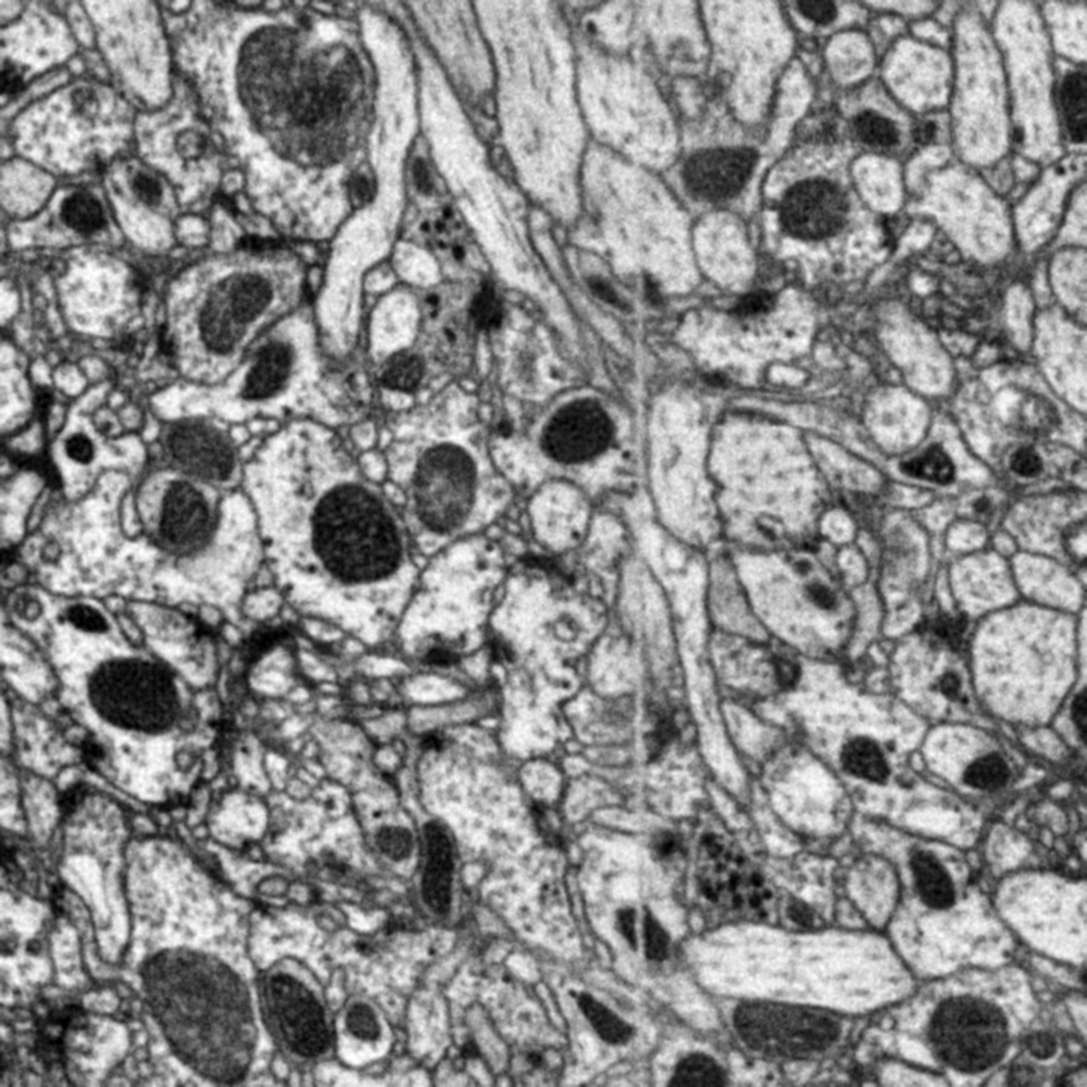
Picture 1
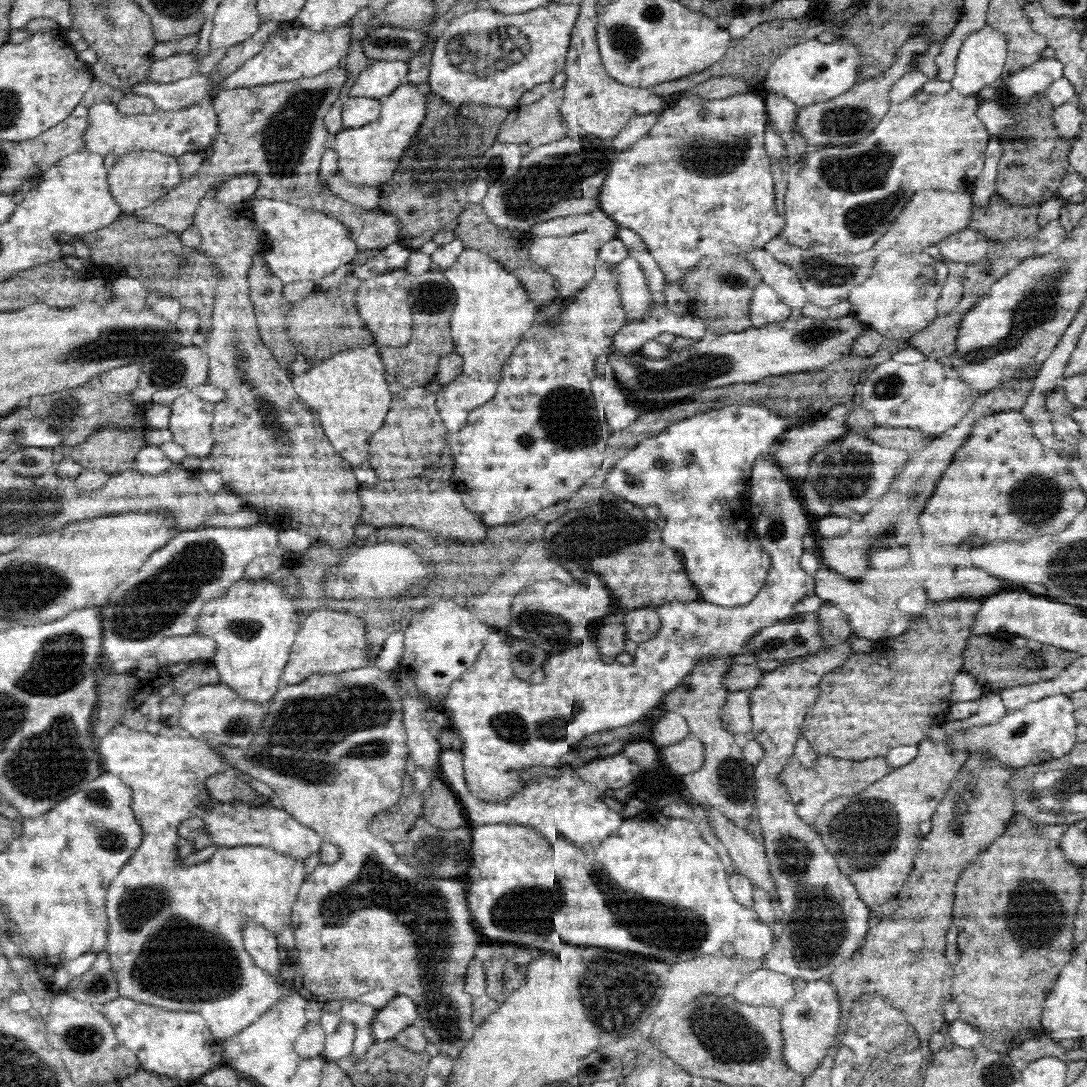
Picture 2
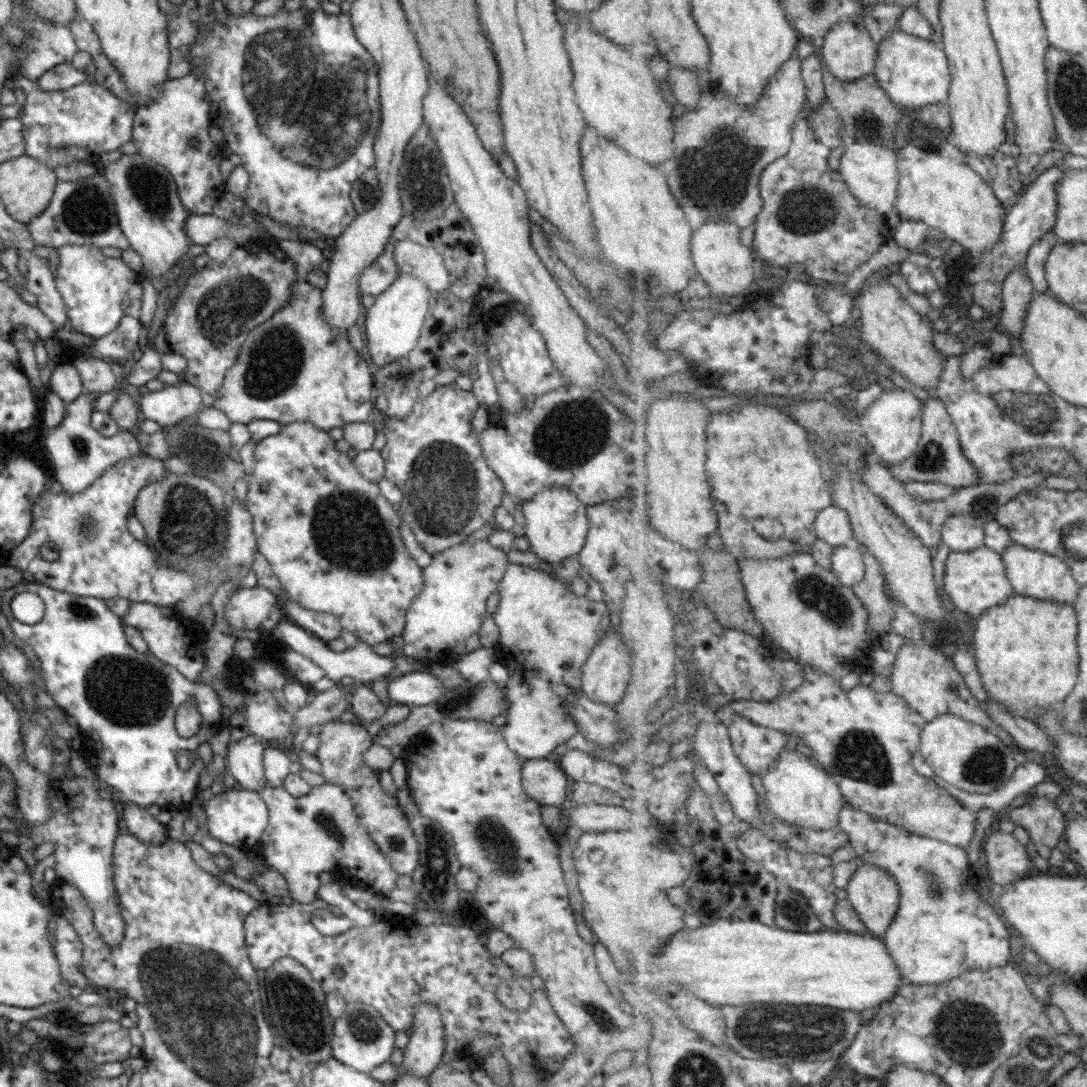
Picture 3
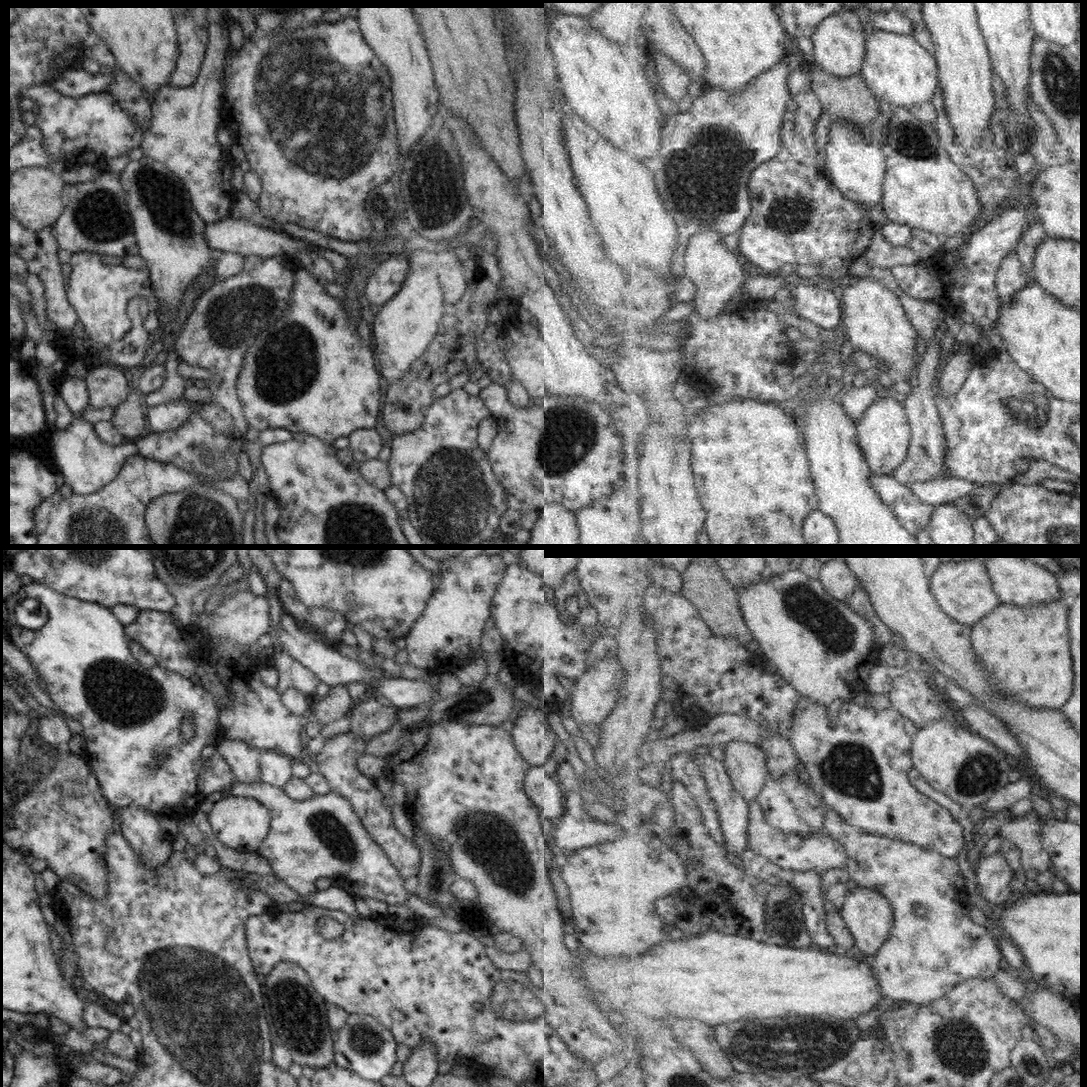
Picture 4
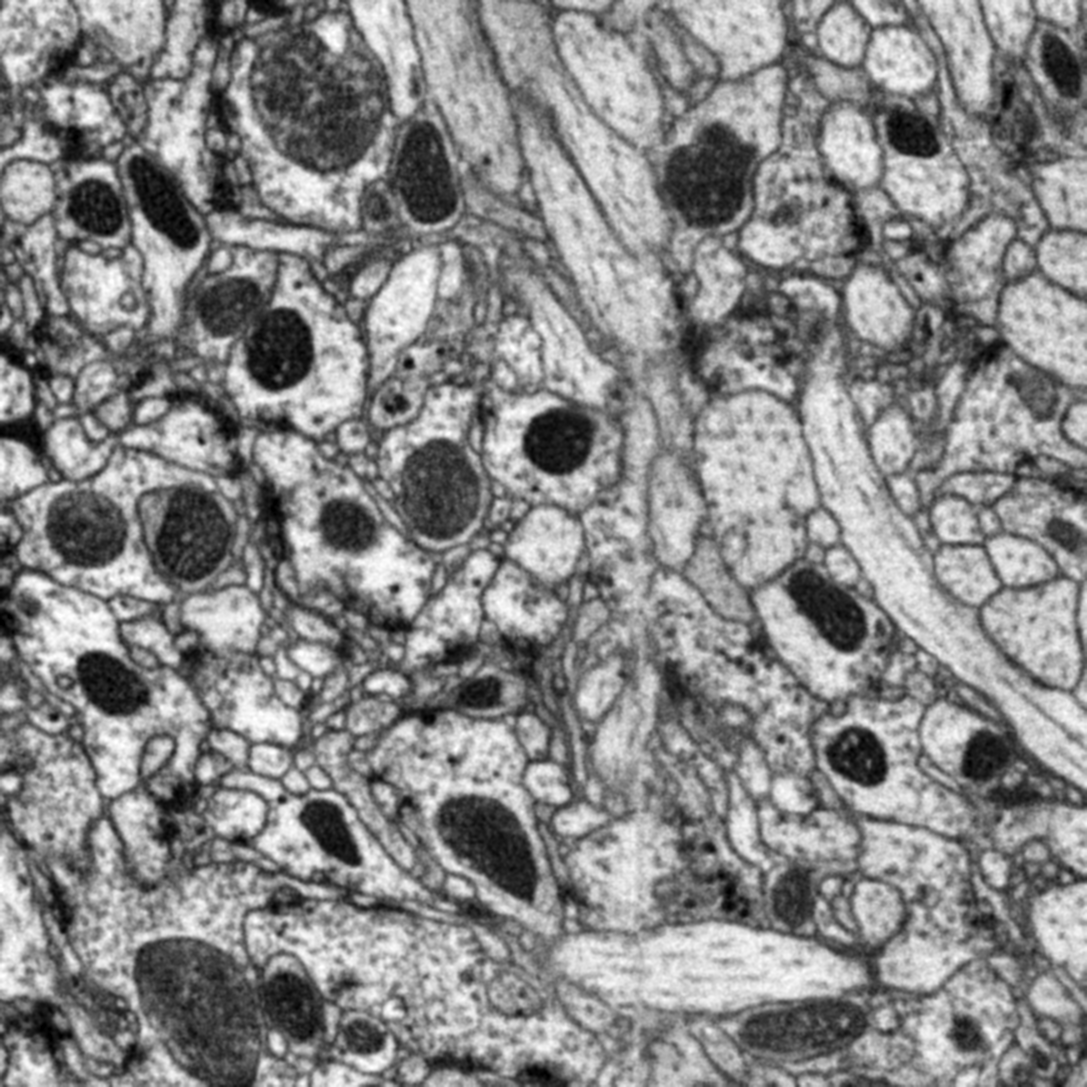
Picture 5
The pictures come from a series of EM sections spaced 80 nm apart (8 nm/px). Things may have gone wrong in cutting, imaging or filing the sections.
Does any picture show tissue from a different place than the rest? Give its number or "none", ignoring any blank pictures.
2

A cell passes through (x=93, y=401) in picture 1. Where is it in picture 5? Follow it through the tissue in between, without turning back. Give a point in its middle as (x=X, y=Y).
(x=75, y=458)

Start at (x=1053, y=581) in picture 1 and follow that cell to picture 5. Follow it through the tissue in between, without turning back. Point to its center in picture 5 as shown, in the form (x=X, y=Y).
(x=1022, y=563)

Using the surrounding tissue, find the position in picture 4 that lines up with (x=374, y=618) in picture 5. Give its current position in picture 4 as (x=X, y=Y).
(x=376, y=624)

